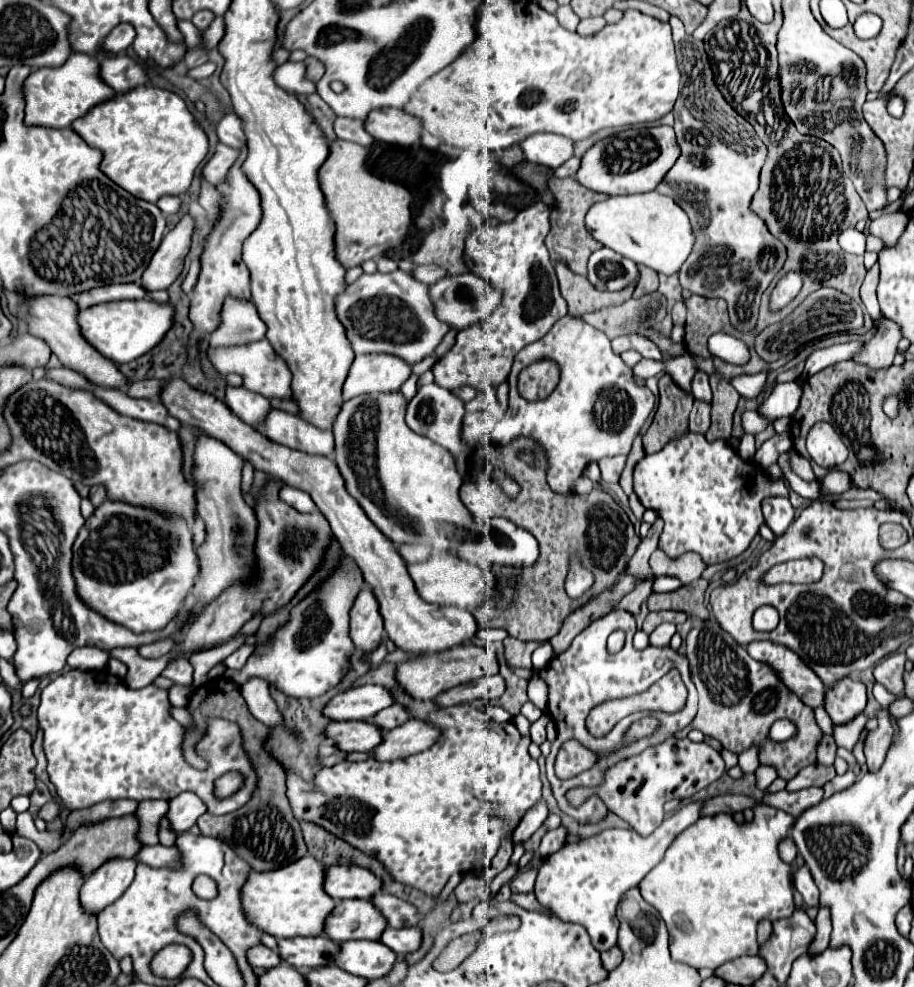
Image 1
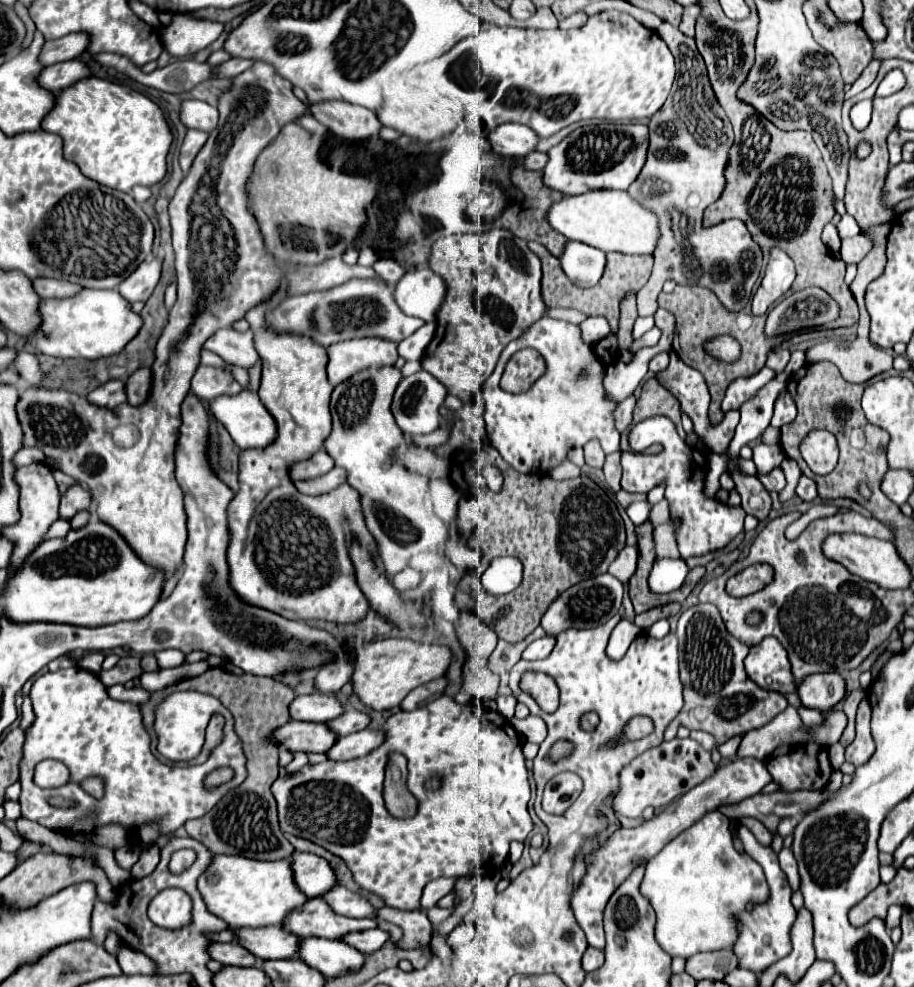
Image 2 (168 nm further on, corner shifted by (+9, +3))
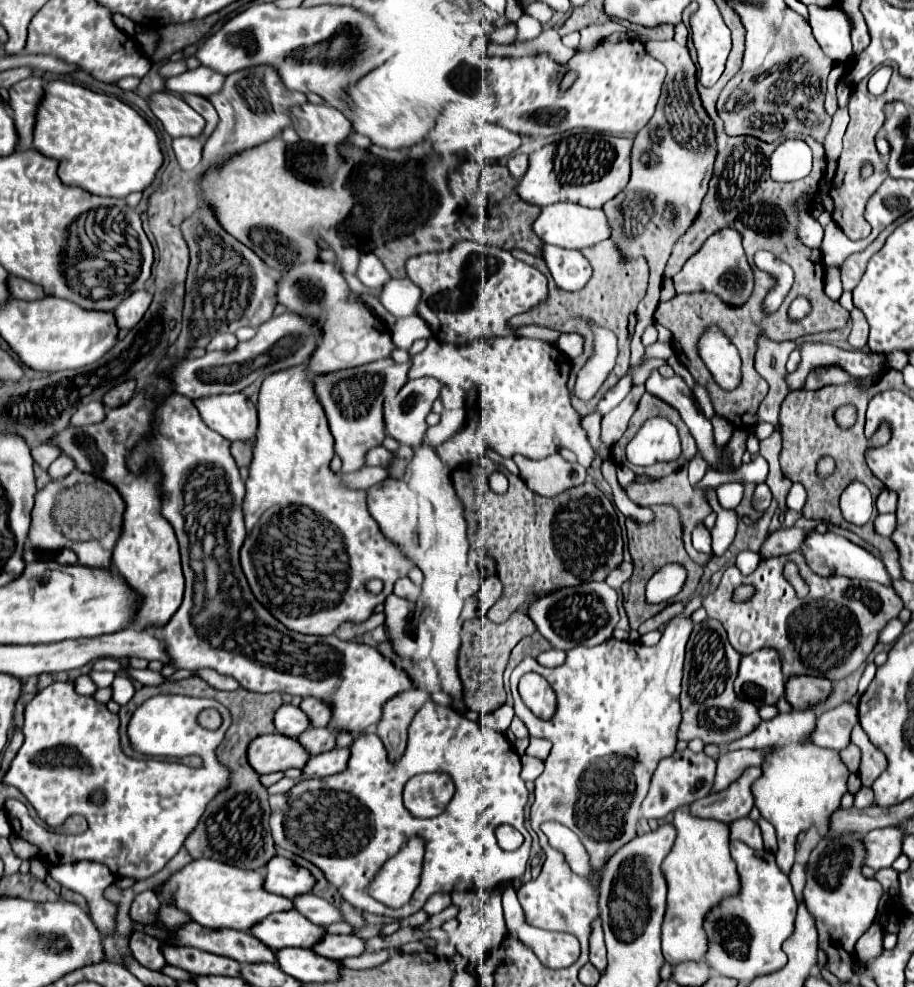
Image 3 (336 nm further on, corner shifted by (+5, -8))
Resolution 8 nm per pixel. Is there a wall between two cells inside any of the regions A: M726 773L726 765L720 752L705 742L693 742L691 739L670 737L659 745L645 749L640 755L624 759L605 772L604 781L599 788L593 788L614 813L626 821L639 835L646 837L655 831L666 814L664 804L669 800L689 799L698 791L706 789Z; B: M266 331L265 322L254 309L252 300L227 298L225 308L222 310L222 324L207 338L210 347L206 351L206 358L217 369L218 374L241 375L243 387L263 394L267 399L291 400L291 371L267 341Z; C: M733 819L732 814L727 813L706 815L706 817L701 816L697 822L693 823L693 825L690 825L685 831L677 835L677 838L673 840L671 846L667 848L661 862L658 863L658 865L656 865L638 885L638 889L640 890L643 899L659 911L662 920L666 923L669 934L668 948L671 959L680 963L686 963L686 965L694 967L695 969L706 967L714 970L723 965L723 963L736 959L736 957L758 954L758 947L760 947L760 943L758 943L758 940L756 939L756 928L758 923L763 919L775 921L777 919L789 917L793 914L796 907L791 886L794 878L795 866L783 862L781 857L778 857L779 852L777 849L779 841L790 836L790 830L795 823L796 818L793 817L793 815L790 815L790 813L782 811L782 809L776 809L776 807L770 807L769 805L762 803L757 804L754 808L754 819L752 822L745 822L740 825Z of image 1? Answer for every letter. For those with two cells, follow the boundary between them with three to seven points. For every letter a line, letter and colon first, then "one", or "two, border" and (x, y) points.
A: one
B: two, border (265, 338), (259, 338), (246, 344), (210, 346)
C: one

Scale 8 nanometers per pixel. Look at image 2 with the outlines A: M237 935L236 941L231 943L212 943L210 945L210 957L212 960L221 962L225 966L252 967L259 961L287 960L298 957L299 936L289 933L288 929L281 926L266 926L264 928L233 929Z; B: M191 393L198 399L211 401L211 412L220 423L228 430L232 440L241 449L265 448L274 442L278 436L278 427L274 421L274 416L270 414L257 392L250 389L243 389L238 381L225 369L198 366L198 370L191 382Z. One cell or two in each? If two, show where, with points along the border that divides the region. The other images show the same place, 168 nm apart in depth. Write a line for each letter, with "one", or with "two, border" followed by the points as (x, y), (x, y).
A: two, border (236, 939), (247, 949), (259, 960)
B: two, border (242, 388), (236, 394), (219, 395), (211, 401)

